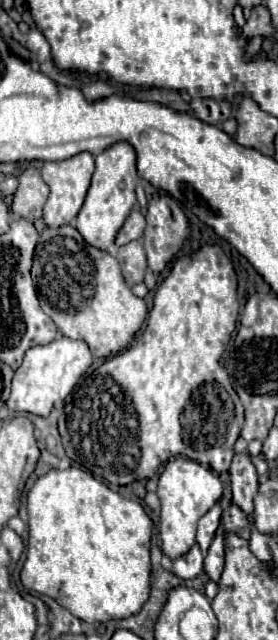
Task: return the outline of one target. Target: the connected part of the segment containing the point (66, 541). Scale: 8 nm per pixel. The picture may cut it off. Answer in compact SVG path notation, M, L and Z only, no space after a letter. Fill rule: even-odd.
M69 467L65 471L51 469L49 473L41 475L31 491L27 493L27 511L29 511L29 549L27 549L27 559L21 569L21 583L27 591L37 591L41 595L47 595L55 599L61 607L71 611L75 617L87 621L87 623L101 623L101 621L111 621L111 619L125 619L141 611L143 603L147 601L147 595L151 591L151 559L149 559L149 549L151 549L151 531L153 531L153 521L145 513L143 505L139 501L131 501L121 497L119 493L111 491L103 481L97 481L91 473L79 469L79 467Z

